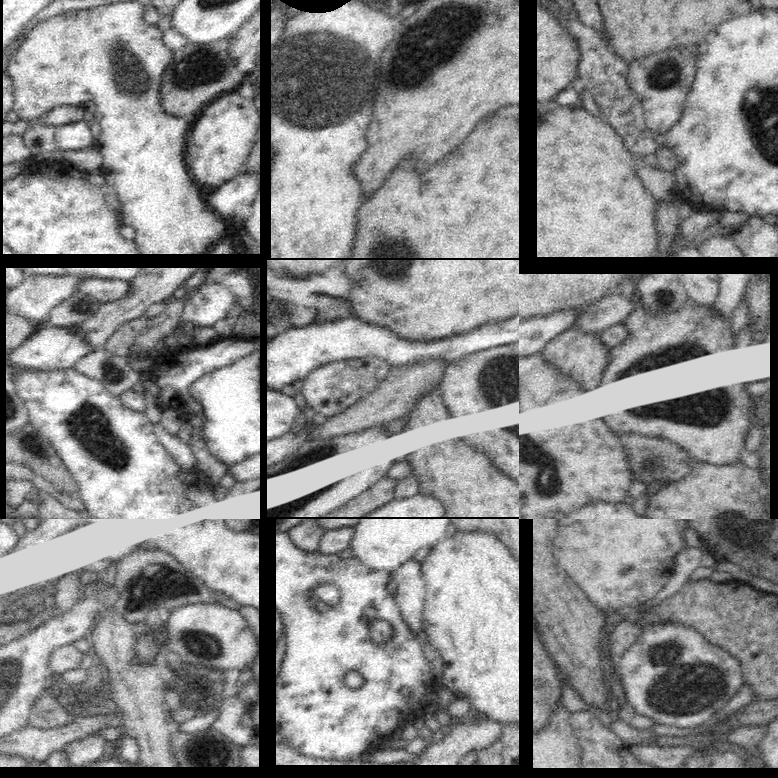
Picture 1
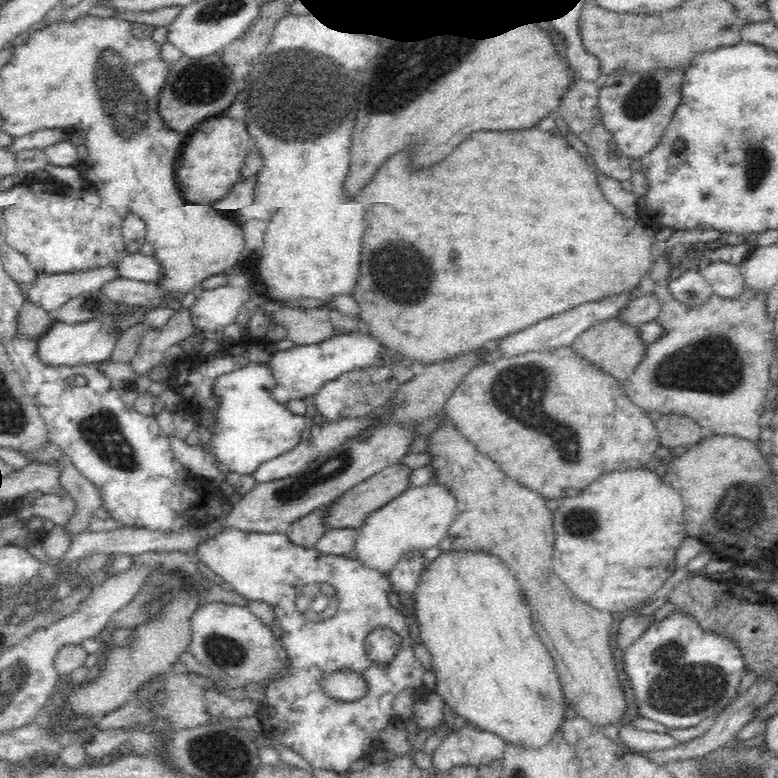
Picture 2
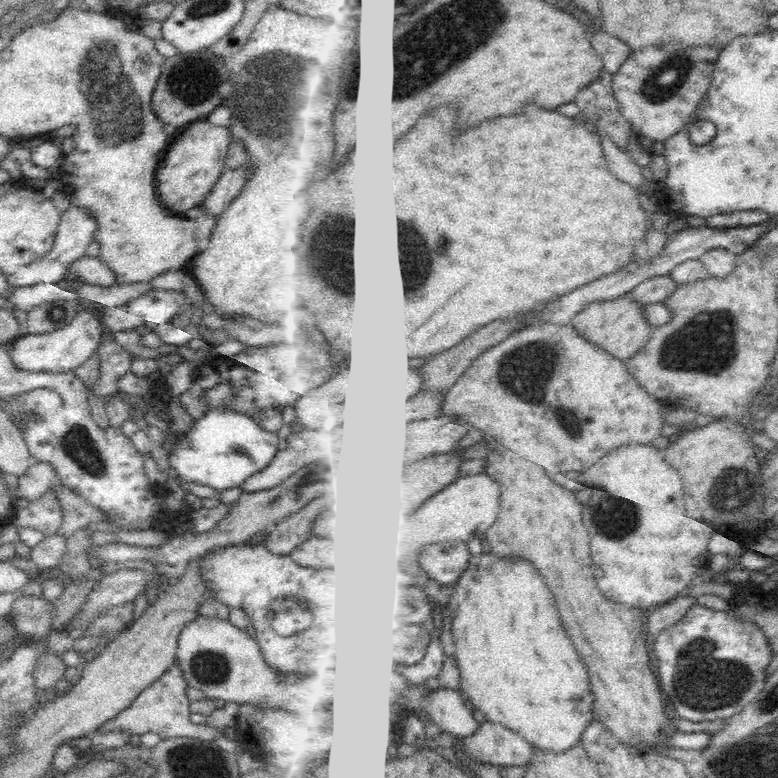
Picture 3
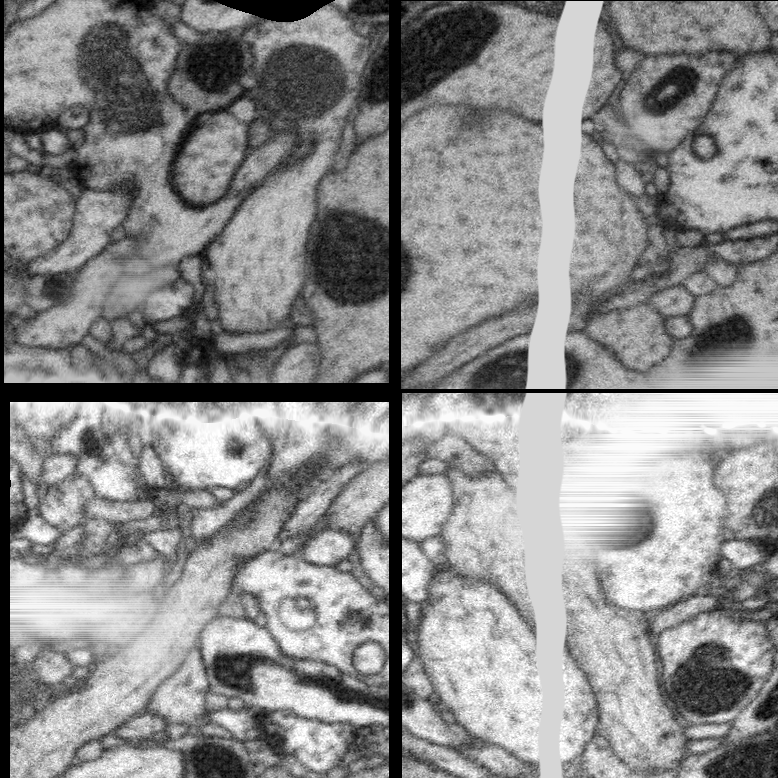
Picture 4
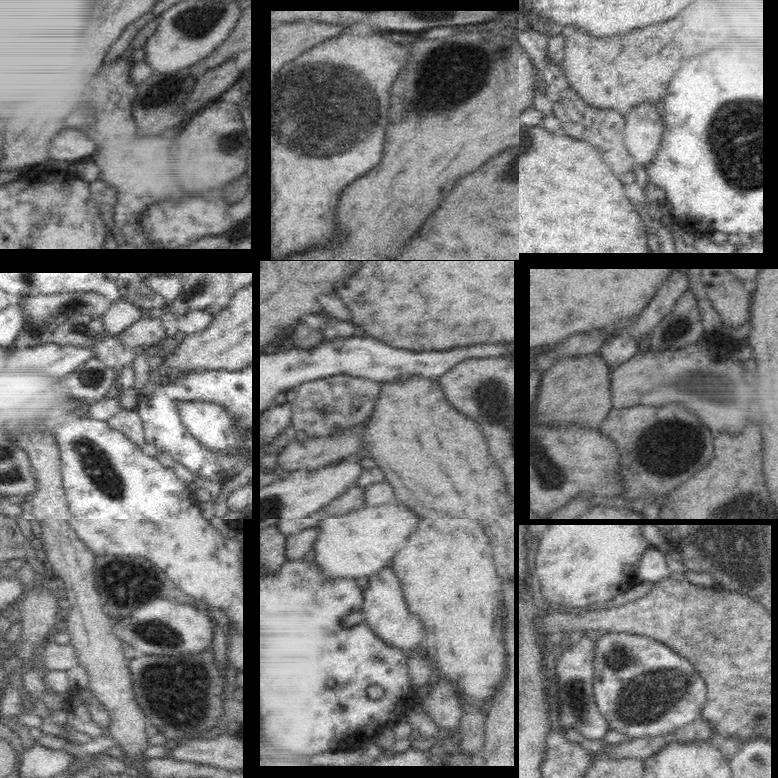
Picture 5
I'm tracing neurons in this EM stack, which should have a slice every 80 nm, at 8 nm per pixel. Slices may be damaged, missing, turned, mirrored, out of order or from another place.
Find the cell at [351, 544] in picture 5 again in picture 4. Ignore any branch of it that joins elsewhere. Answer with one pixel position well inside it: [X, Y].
[419, 510]

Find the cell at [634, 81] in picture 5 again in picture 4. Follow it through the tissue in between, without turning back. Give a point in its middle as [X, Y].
[726, 20]

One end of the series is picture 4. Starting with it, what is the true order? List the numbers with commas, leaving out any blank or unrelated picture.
4, 3, 2, 1, 5

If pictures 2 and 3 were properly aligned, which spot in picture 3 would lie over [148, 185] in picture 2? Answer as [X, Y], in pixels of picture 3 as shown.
[125, 187]

